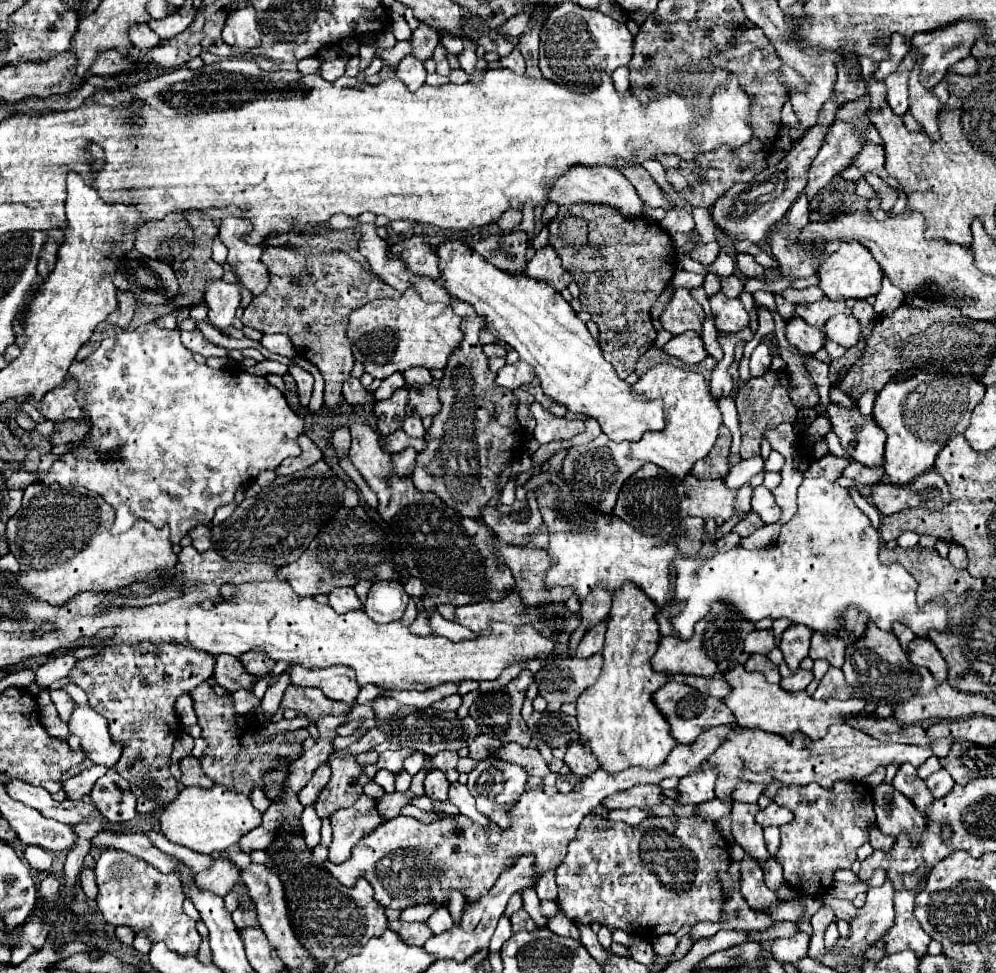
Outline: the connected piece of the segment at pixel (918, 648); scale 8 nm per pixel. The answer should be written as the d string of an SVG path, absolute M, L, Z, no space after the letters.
M915 637L909 647L911 647L911 653L909 653L909 661L911 663L927 667L939 683L947 681L947 663L941 657L939 649L929 639Z

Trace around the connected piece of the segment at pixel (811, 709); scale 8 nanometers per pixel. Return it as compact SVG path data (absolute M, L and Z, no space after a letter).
M737 665L729 673L725 673L725 681L731 685L731 693L723 699L723 703L733 711L739 727L769 731L785 739L791 739L791 735L797 731L811 739L821 739L821 733L825 733L831 723L843 721L845 717L851 715L859 715L865 707L863 699L815 701L807 691L797 691L797 693L783 691L779 685L767 683L763 673L745 671L743 665Z

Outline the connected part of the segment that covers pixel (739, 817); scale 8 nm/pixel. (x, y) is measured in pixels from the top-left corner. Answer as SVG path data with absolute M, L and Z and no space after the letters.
M733 803L731 809L731 829L735 841L749 853L761 867L767 867L769 863L769 851L763 841L763 827L757 827L755 823L755 813L759 811L757 803Z

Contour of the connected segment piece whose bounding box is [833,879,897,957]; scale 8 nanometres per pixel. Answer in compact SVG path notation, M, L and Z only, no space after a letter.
M889 879L881 887L869 887L865 907L859 909L857 917L851 921L851 937L839 939L833 949L847 947L853 955L863 957L863 951L893 927L893 893L897 891Z

